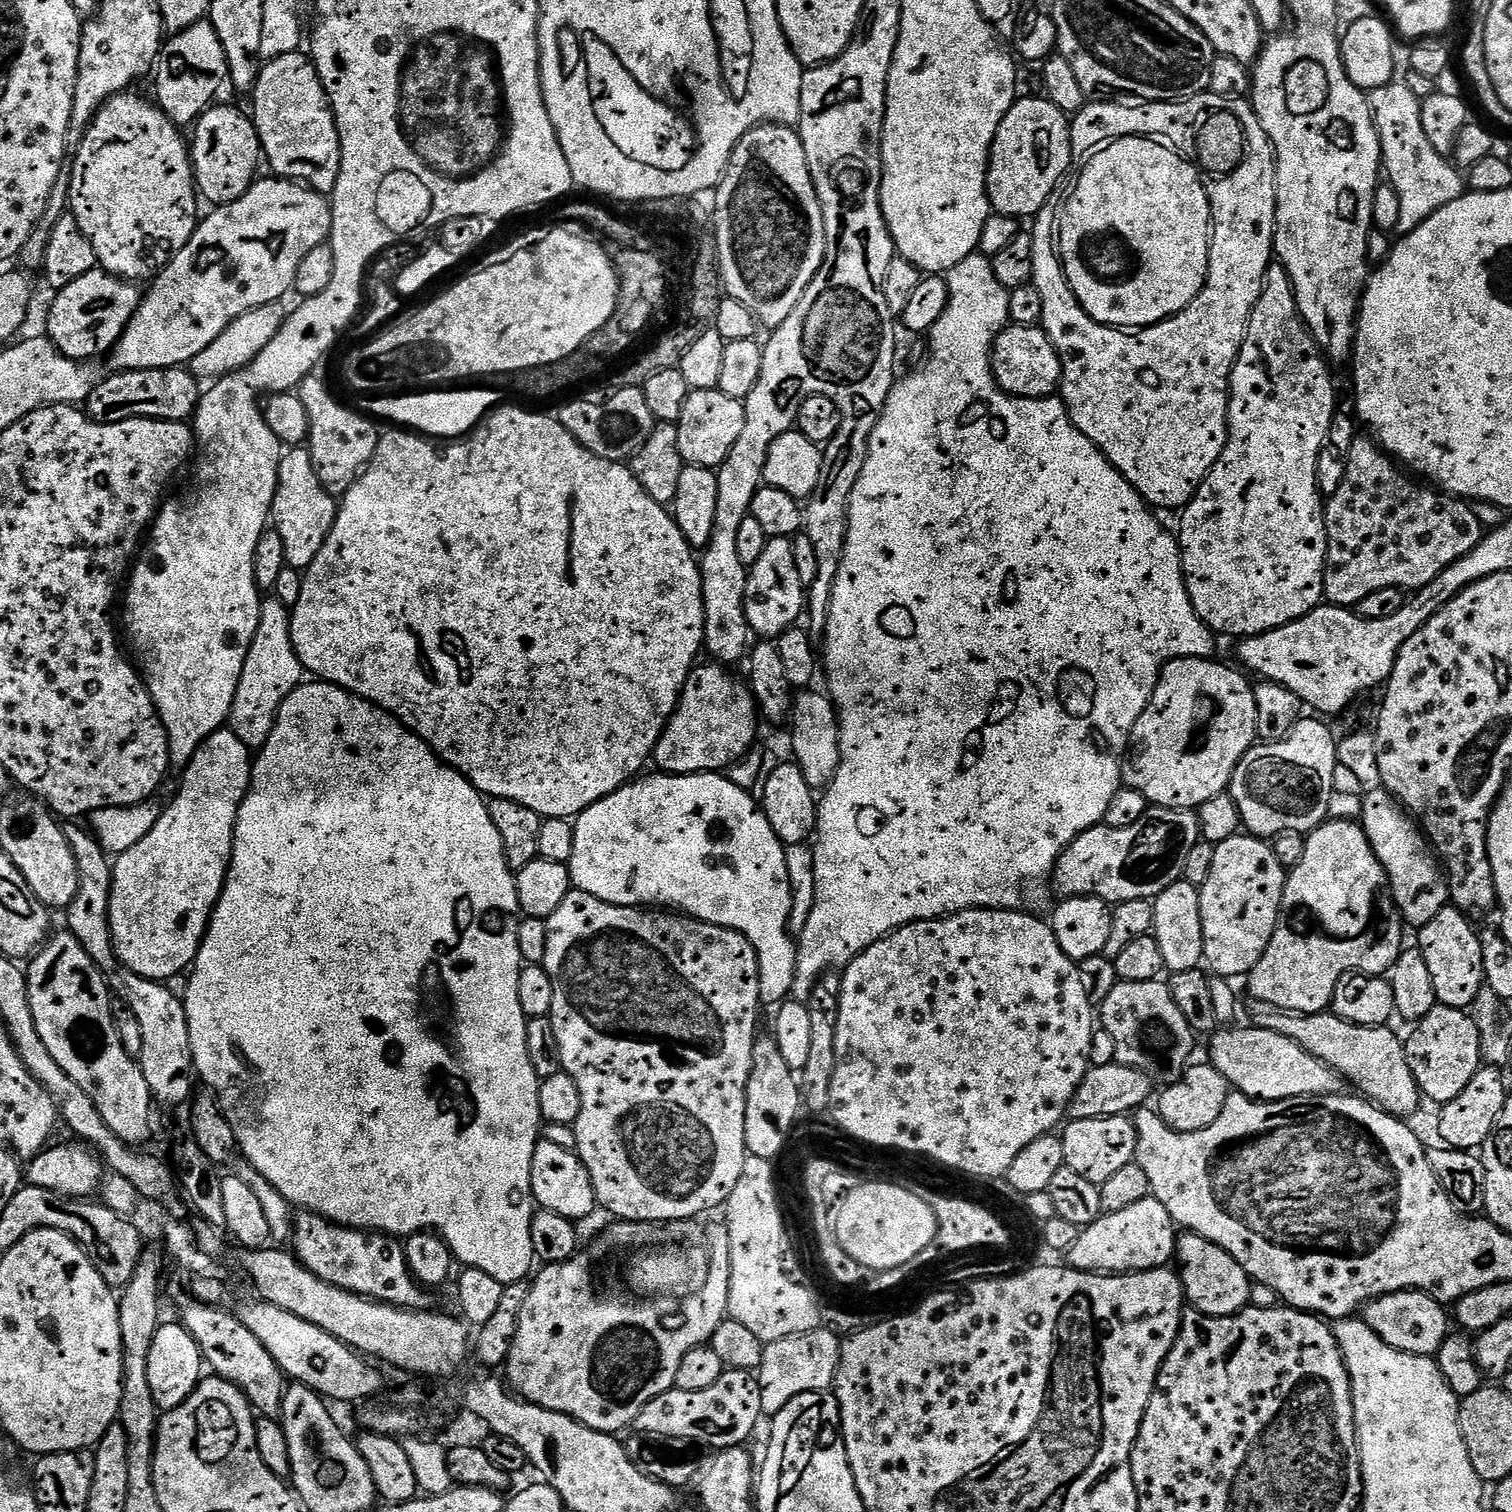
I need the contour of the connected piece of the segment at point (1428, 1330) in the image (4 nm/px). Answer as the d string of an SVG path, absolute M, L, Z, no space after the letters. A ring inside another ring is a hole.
M1388 1292L1364 1305L1362 1319L1382 1342L1386 1342L1386 1346L1415 1356L1435 1357L1450 1331L1449 1309L1424 1292Z

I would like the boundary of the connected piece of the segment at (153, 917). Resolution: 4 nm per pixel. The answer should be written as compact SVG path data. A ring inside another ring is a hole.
M221 730L210 738L206 738L198 746L194 758L188 763L188 767L183 769L184 781L180 784L180 793L173 798L172 805L169 808L165 807L161 811L154 830L150 830L150 834L146 834L146 838L142 838L142 842L138 842L138 846L130 846L130 850L119 853L115 857L112 864L110 930L112 931L112 941L114 942L117 958L125 968L129 968L134 974L145 976L147 980L167 982L174 974L179 972L187 973L191 969L196 958L196 951L200 948L200 943L204 941L204 935L208 933L208 923L212 921L212 912L220 900L220 895L224 889L224 880L228 877L228 864L232 860L232 839L236 829L236 819L238 818L238 810L248 793L248 787L252 785L253 763L254 756L249 746L245 744L245 739L236 736L231 730Z

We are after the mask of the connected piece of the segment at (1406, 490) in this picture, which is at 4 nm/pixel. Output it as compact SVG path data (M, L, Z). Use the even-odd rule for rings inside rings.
M1371 435L1368 436L1358 437L1349 446L1344 477L1324 505L1324 525L1328 539L1324 563L1324 600L1337 606L1359 605L1360 600L1374 590L1415 590L1426 586L1426 582L1434 582L1434 578L1438 578L1446 566L1470 554L1470 550L1478 546L1482 535L1480 523L1478 518L1474 518L1469 501L1432 486L1423 488L1415 484L1407 476L1409 473L1401 470L1397 461Z

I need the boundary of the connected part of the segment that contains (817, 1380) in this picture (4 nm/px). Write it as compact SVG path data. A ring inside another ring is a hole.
M819 1327L804 1335L765 1345L762 1362L756 1372L762 1391L764 1416L776 1416L798 1394L829 1391L835 1383L841 1343L837 1333Z

